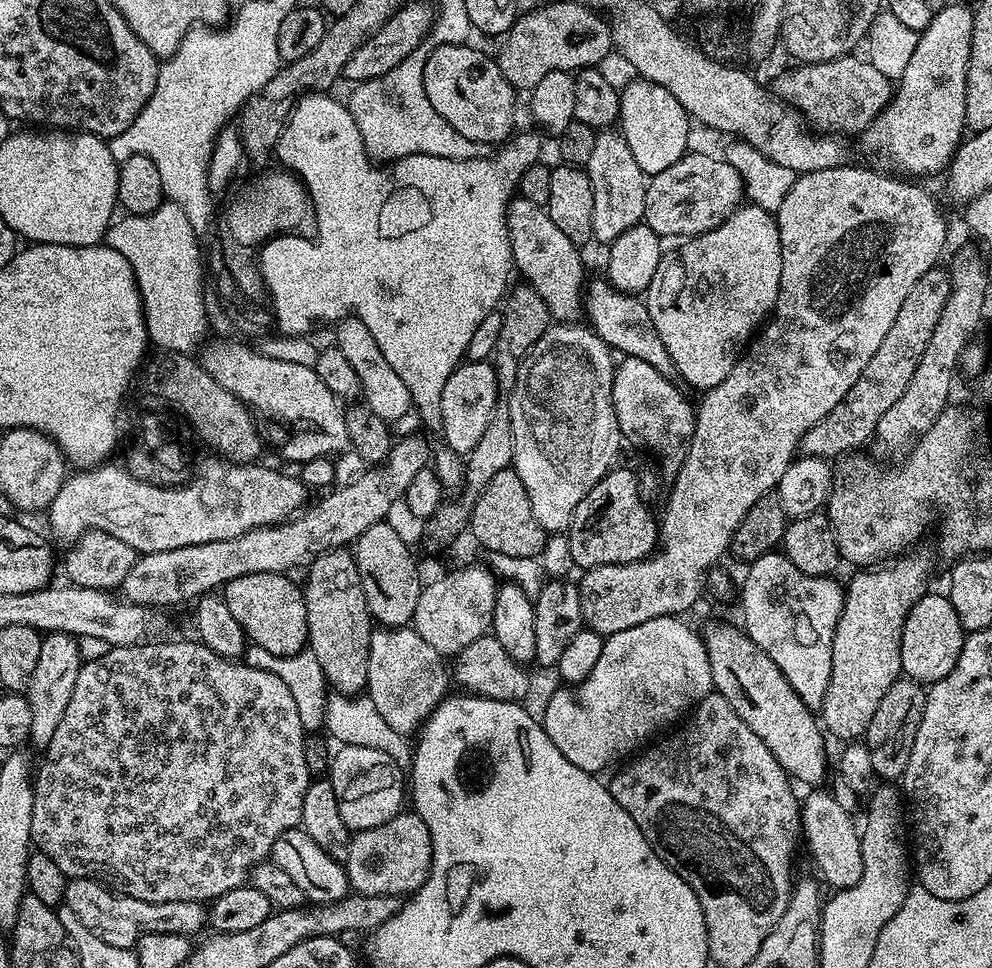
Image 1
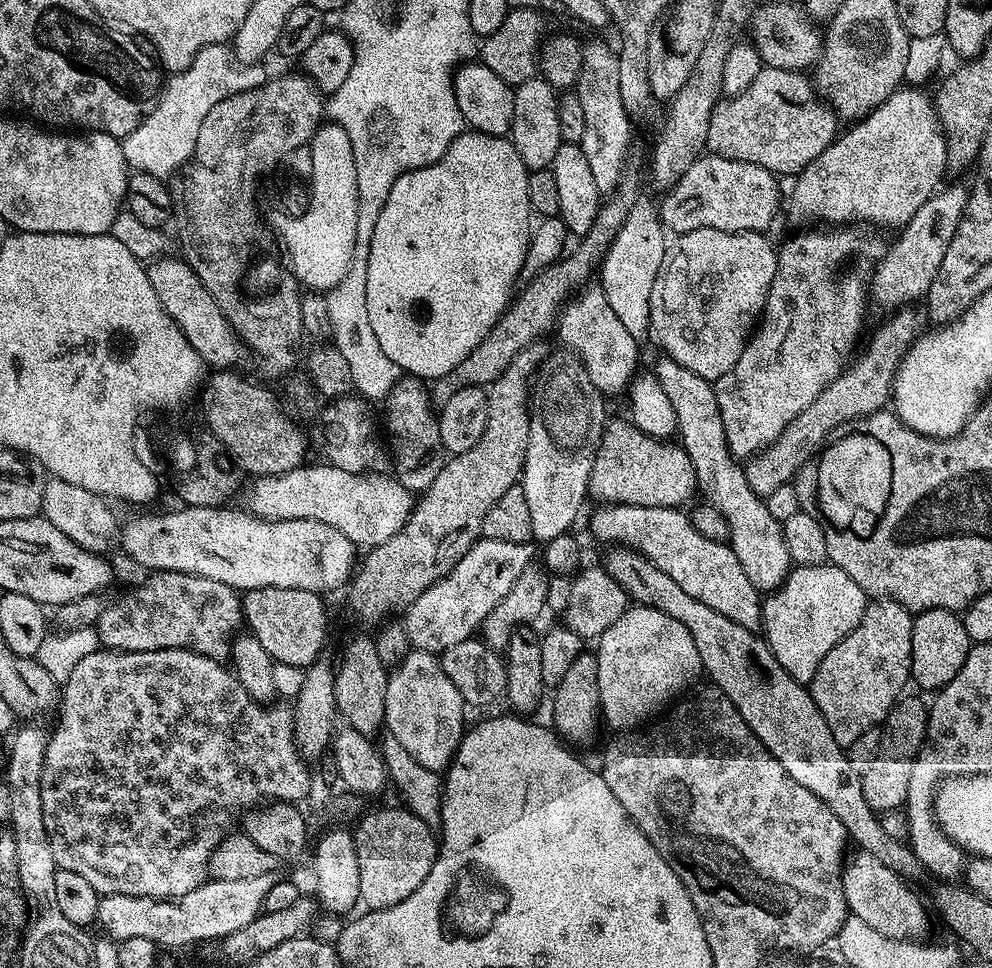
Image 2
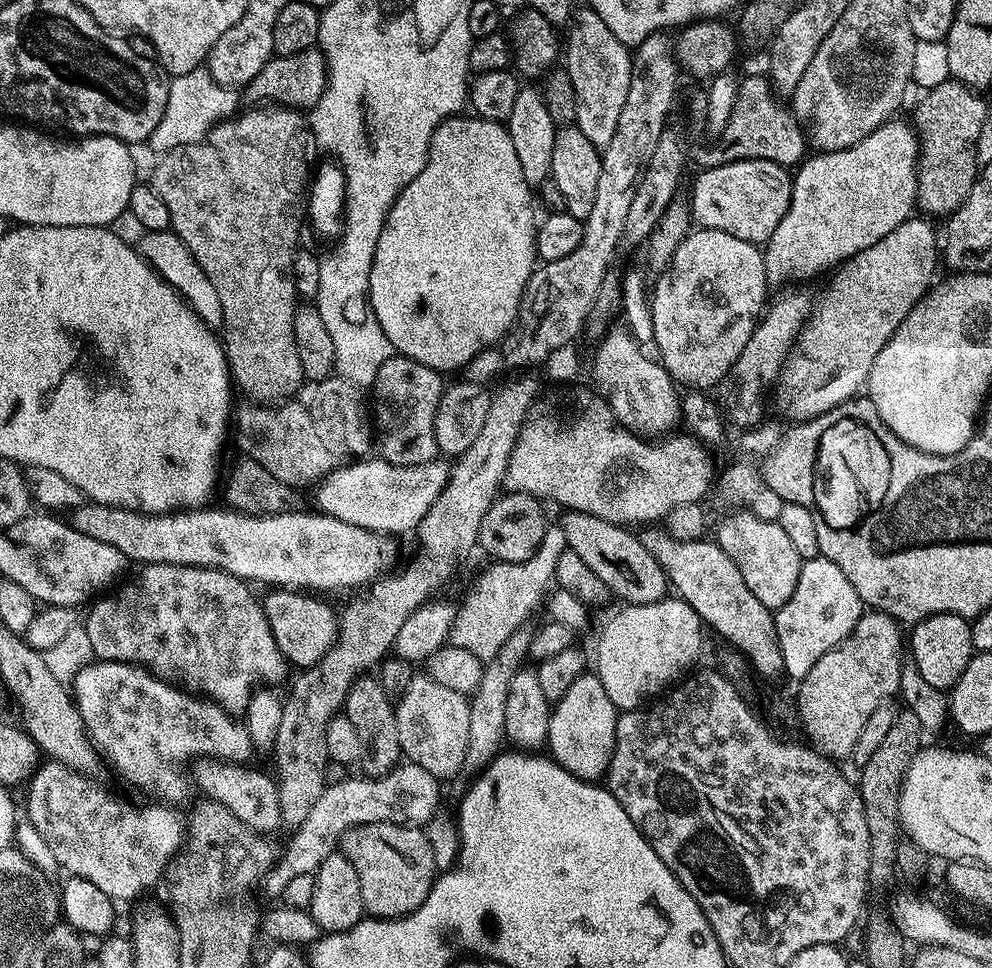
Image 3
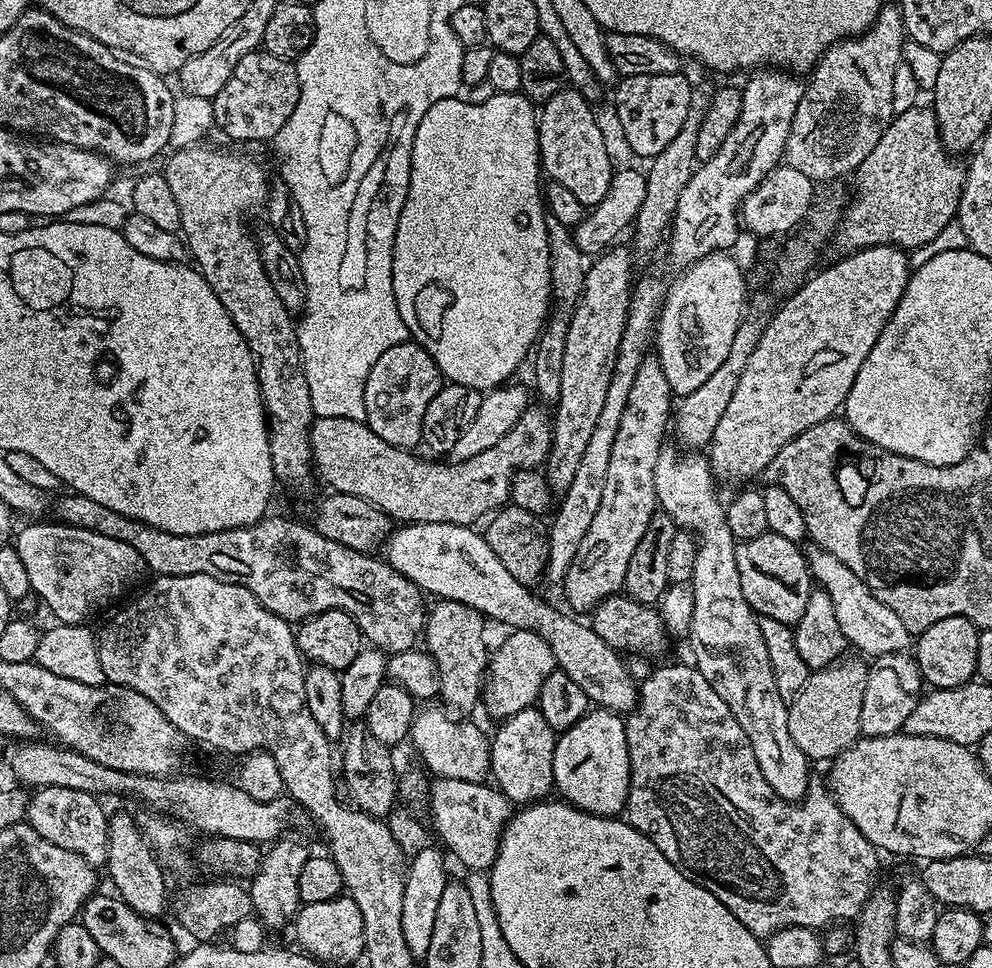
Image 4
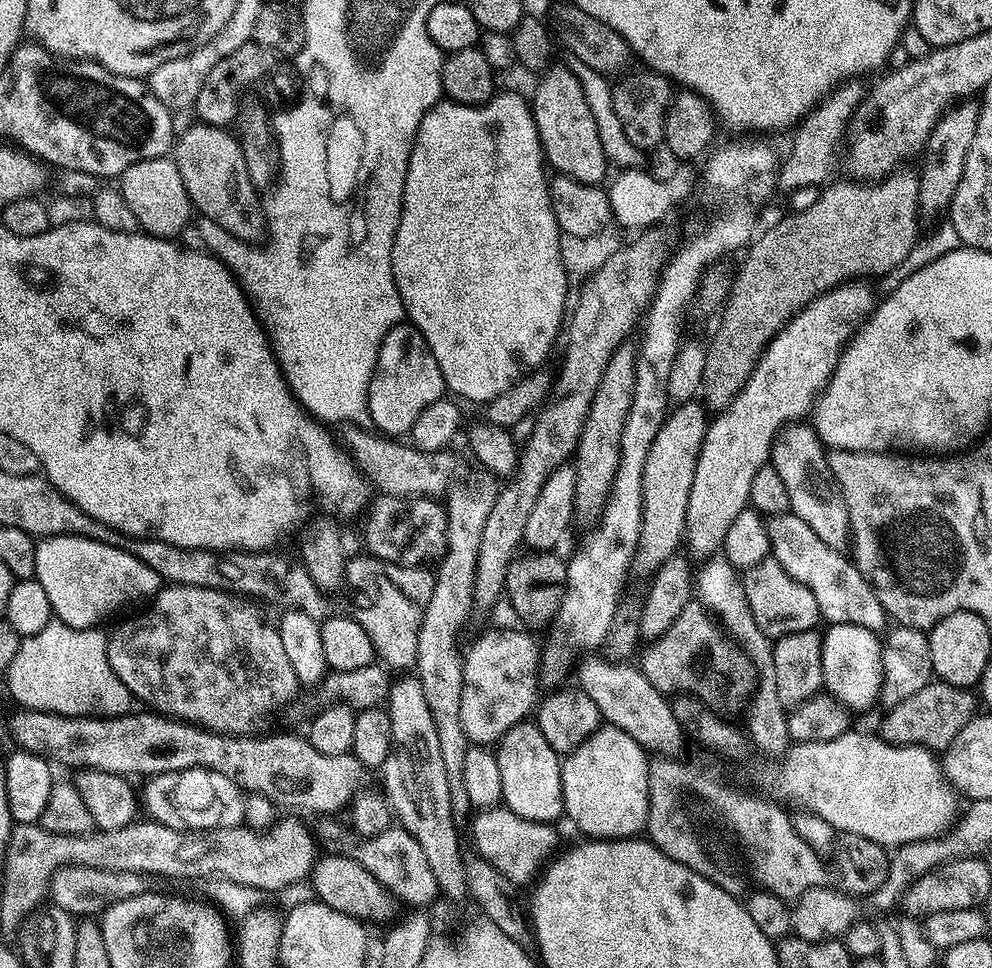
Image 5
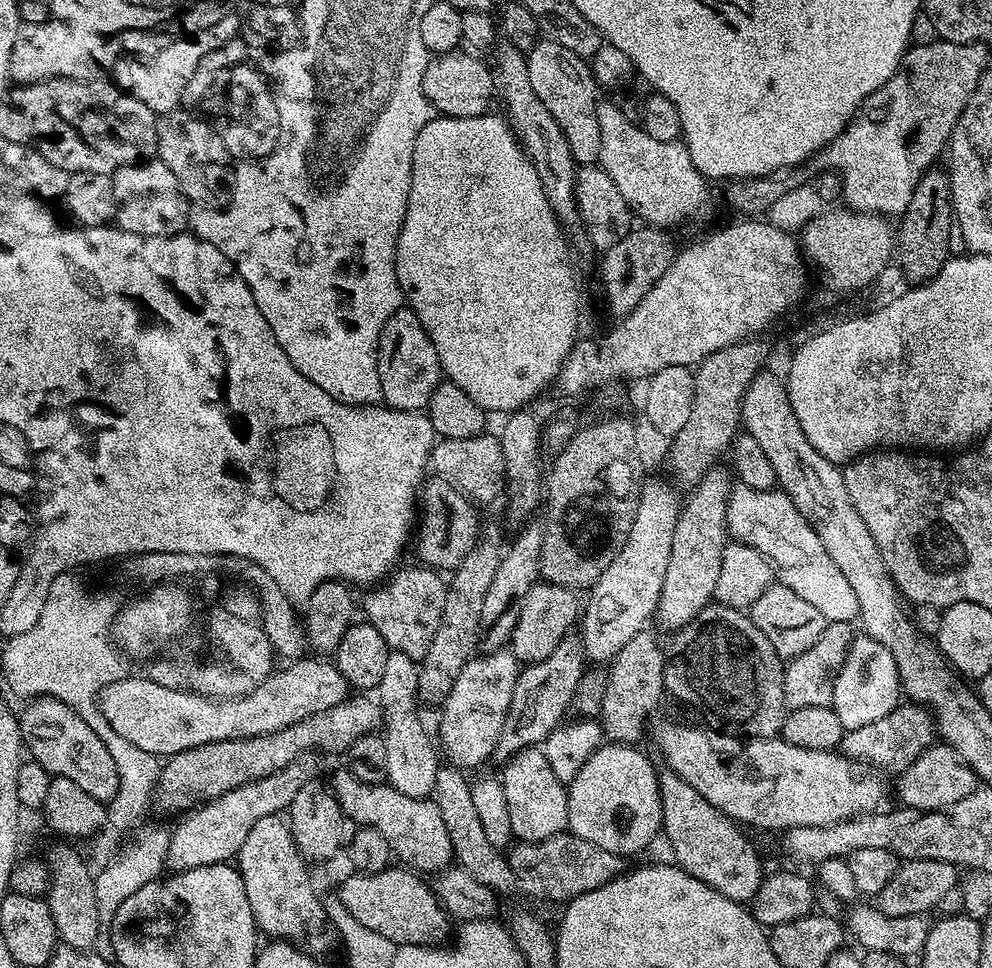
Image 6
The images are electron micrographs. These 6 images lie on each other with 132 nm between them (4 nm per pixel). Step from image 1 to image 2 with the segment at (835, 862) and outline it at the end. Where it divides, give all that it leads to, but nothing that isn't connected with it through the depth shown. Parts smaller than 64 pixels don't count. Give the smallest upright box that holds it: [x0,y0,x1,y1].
[842,851,928,940]

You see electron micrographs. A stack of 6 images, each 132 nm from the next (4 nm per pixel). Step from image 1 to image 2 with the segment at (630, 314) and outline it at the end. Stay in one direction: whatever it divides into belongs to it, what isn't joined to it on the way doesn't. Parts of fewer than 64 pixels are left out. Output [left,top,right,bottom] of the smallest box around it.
[654,355,794,594]

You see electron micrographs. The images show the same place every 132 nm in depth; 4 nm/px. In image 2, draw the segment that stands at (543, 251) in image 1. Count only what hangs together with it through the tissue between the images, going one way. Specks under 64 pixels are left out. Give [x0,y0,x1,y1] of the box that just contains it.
[559,283,640,398]

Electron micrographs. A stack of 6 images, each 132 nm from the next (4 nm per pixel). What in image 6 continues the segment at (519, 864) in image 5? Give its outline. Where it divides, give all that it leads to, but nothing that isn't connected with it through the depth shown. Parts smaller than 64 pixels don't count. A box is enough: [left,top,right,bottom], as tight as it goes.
[507,830,626,902]

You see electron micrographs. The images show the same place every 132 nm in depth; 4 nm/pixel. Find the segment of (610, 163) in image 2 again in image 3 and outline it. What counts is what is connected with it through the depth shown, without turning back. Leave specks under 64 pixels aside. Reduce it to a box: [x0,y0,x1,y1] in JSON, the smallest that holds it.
[566,8,634,150]

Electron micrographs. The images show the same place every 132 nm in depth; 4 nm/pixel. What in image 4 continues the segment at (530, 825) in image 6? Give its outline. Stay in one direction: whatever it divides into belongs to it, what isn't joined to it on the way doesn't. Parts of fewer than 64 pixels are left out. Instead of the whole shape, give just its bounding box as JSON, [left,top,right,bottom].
[490,707,557,806]

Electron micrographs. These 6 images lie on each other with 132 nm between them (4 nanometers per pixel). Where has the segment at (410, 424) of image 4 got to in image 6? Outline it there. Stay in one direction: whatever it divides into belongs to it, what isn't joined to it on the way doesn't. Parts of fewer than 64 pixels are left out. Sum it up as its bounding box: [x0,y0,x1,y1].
[376,306,442,412]

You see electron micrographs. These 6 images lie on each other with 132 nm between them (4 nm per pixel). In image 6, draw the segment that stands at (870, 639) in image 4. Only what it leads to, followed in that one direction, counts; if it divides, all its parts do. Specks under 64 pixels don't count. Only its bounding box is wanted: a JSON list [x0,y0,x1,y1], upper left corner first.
[726,483,860,622]

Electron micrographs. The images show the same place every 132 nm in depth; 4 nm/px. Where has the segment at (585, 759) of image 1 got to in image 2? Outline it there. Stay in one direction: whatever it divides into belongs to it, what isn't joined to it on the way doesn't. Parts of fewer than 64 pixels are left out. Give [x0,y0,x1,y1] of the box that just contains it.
[595,607,702,730]

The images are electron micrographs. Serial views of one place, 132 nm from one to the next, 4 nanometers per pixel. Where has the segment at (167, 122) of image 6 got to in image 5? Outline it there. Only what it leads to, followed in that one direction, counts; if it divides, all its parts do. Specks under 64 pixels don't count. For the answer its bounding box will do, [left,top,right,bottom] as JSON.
[172,122,265,242]

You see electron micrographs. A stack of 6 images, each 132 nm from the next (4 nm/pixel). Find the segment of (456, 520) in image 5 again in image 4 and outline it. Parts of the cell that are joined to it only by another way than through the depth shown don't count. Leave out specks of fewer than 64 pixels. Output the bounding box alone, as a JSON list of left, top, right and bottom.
[422,600,490,718]

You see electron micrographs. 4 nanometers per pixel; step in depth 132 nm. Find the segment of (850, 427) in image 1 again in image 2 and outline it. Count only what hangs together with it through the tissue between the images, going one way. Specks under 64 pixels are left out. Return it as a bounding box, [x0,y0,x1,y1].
[746,306,918,498]

